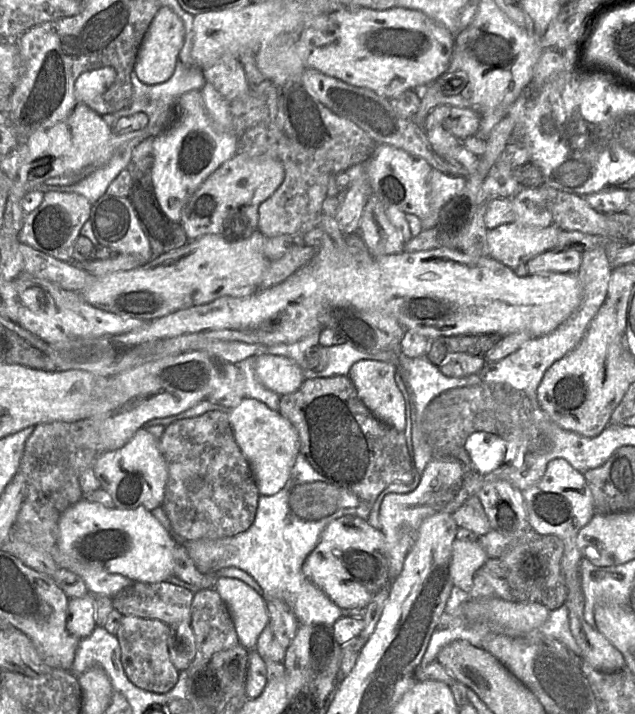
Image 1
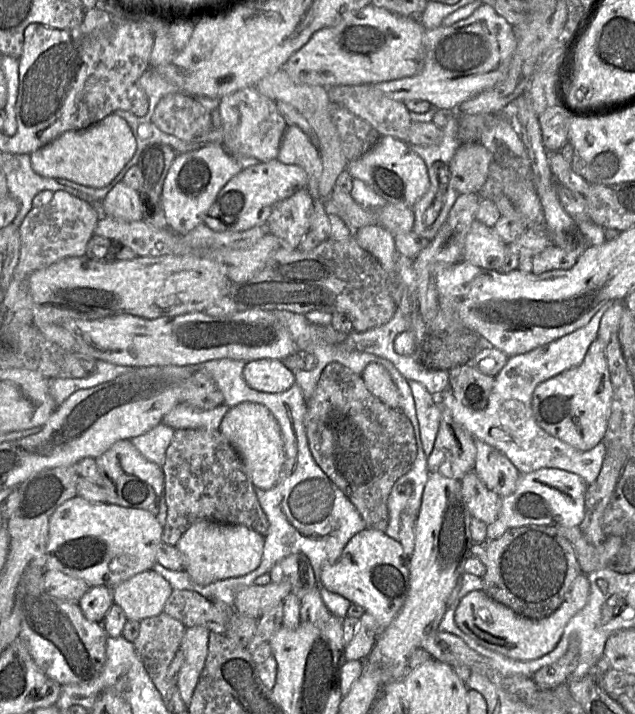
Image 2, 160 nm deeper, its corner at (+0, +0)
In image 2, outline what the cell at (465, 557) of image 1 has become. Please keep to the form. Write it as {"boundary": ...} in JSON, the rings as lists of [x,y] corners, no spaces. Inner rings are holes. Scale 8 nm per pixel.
{"boundary":[[[542,468],[520,474],[514,492],[502,498],[498,518],[488,525],[487,540],[497,539],[511,528],[528,525],[552,525],[564,528],[580,526],[585,517],[587,486],[579,475],[558,468]]]}

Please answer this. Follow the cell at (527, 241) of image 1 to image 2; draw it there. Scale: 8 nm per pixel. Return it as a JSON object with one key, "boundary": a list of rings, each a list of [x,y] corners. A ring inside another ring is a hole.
{"boundary":[[[475,219],[465,239],[462,261],[501,272],[506,246],[507,244],[501,240],[494,228]]]}

